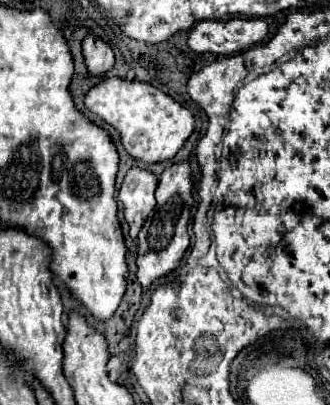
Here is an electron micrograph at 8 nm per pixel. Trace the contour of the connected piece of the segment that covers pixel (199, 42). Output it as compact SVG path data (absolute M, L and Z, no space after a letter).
M231 18L231 20L201 20L189 36L187 46L197 52L237 54L267 36L267 24L261 18Z

